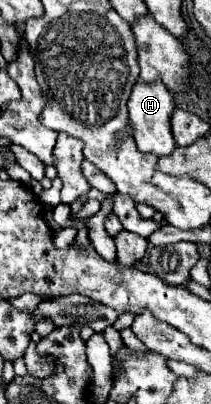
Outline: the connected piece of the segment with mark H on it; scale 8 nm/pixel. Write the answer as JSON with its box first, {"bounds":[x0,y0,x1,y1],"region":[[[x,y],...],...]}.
{"bounds":[128,80,174,156],"region":[[[156,80],[156,82],[136,82],[128,100],[128,118],[132,126],[132,136],[136,140],[136,146],[142,152],[154,152],[156,156],[166,156],[174,150],[174,138],[170,132],[170,116],[174,110],[174,98],[168,92],[168,88]]]}

